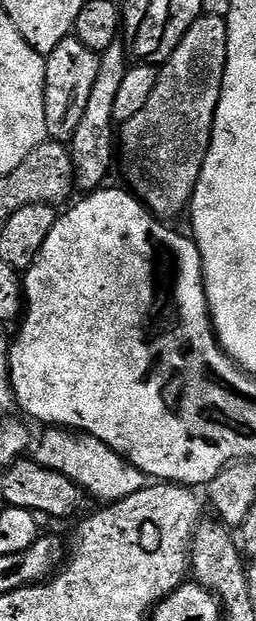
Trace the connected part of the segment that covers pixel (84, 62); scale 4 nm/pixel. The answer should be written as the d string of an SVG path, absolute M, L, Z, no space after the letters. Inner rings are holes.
M76 38L65 39L52 49L52 53L45 56L46 80L44 81L44 121L46 122L47 136L55 143L69 145L72 137L76 137L76 128L84 118L84 109L88 106L88 97L92 94L92 85L96 85L96 73L100 73L98 64L99 52L88 49L88 45L80 45Z

